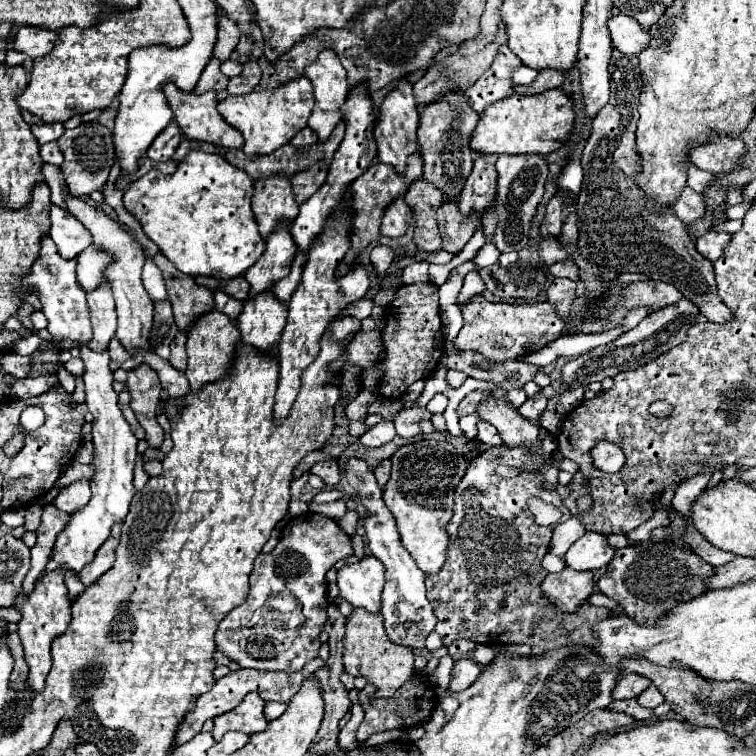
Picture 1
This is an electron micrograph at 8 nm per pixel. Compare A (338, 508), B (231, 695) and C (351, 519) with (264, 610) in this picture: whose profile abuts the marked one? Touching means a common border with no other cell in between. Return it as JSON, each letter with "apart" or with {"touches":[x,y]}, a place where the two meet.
{"A":{"touches":[324,515]},"B":{"touches":[278,670]},"C":{"touches":[343,530]}}

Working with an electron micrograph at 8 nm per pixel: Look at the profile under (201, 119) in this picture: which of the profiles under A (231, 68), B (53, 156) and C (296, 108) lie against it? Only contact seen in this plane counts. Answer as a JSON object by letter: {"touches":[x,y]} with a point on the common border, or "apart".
{"A":"apart","B":"apart","C":{"touches":[230,125]}}

